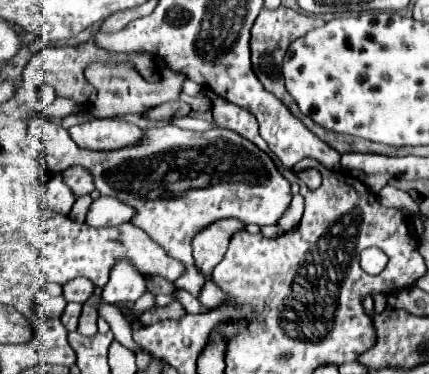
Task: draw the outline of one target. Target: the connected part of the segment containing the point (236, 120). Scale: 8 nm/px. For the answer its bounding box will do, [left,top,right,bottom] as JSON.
[213,100,279,169]

